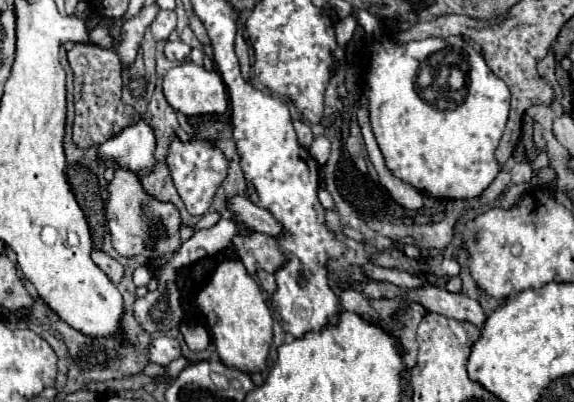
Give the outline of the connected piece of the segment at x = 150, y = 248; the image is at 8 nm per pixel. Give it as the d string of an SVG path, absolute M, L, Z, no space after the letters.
M117 168L115 178L109 182L109 202L107 202L107 226L111 232L113 248L121 256L143 256L147 260L155 260L165 254L173 254L179 240L179 212L173 204L159 202L145 194L141 182L129 170Z

